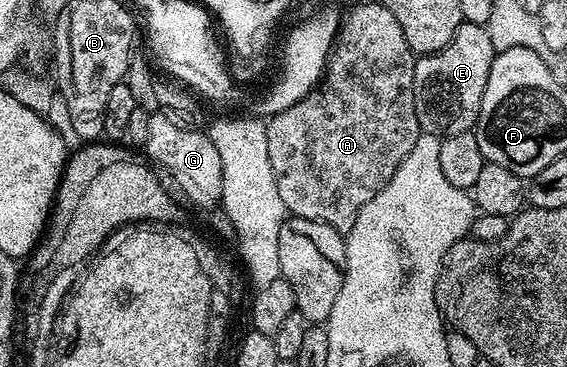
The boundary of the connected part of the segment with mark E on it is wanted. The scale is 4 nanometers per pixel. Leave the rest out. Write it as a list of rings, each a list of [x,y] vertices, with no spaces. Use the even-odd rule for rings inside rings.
[[[462,21],[451,44],[439,52],[417,58],[413,91],[415,112],[424,133],[442,139],[470,133],[476,127],[479,108],[483,104],[483,88],[487,88],[494,53],[486,27]]]

